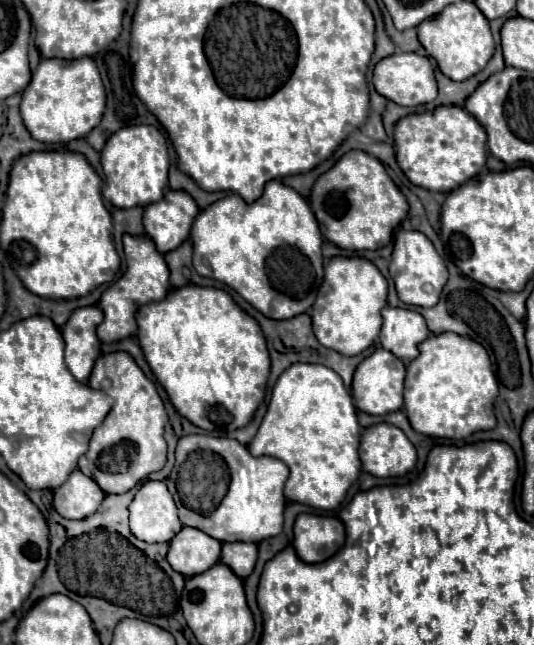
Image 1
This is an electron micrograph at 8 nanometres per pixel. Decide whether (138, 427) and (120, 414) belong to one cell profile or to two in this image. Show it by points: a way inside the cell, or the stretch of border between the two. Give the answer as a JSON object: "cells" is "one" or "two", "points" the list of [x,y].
{"cells":"one","points":[[128,423]]}

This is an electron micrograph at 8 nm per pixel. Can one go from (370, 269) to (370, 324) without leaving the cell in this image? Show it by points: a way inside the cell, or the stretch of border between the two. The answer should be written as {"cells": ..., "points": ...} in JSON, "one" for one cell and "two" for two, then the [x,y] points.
{"cells":"one","points":[[363,321]]}

